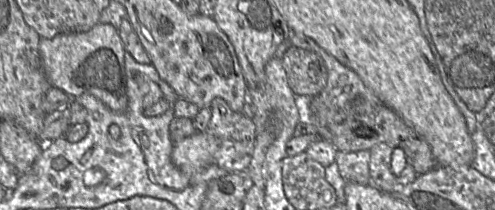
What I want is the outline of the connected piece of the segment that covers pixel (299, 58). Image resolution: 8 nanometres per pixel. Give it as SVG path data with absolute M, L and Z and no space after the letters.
M291 46L284 52L281 61L288 85L295 95L314 97L324 89L327 69L316 53Z

